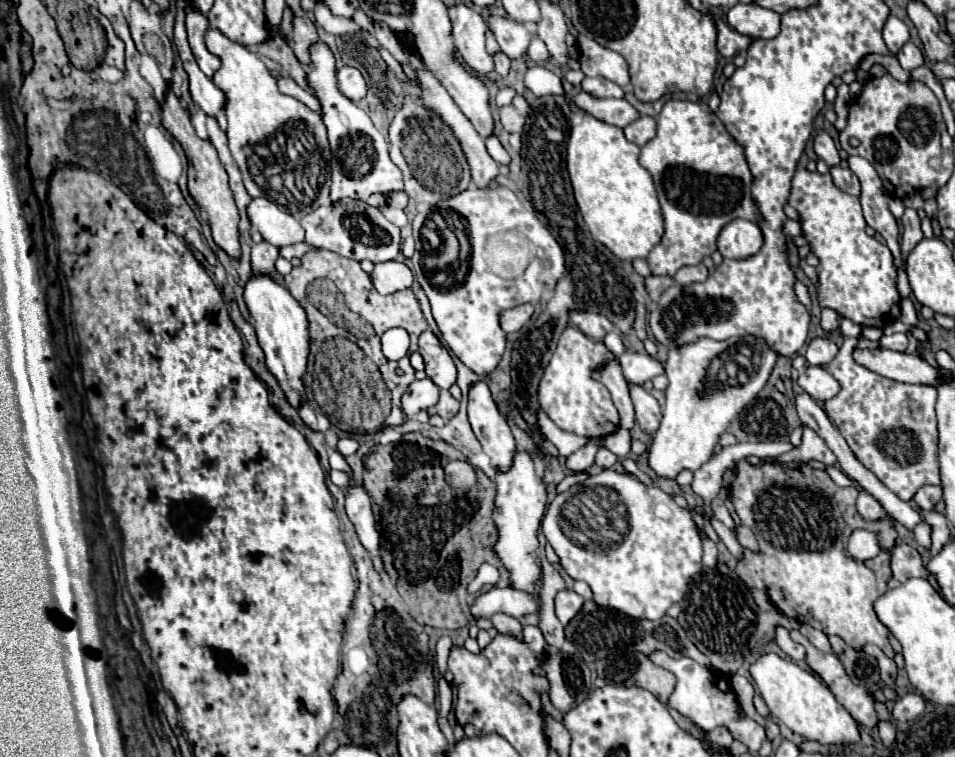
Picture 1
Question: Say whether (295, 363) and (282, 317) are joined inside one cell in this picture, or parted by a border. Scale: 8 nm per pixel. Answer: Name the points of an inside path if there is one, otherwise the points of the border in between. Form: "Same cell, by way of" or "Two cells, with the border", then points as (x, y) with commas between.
Same cell, by way of (292, 364)

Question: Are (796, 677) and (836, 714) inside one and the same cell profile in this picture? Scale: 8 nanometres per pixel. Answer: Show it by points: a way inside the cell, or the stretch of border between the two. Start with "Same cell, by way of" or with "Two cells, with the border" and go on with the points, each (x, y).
Same cell, by way of (805, 689), (834, 713)

